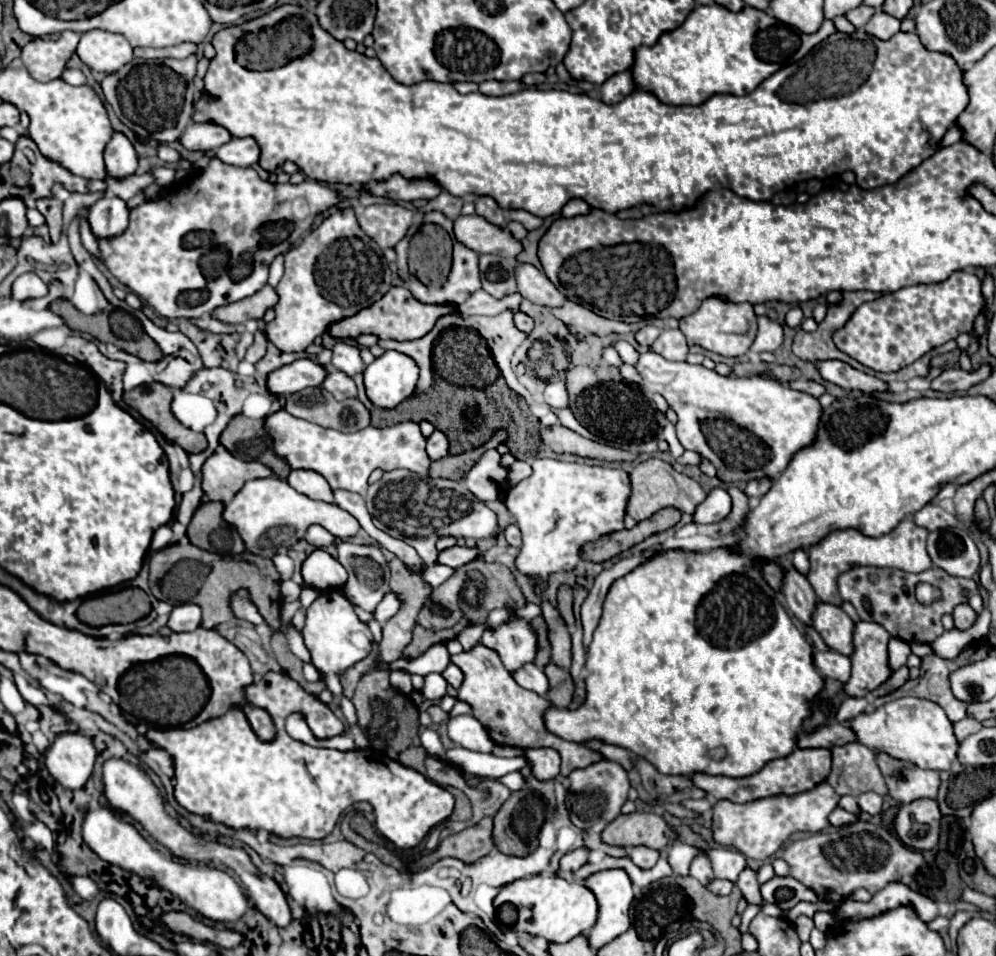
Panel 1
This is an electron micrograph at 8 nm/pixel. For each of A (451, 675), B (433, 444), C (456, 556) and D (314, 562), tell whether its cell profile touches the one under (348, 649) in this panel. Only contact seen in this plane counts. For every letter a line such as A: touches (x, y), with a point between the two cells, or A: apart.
A: apart
B: apart
C: apart
D: touches (331, 589)

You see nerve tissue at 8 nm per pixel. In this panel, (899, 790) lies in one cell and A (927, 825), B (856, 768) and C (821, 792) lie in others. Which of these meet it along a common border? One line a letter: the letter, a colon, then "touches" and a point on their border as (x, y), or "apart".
A: touches (918, 798)
B: touches (881, 773)
C: apart

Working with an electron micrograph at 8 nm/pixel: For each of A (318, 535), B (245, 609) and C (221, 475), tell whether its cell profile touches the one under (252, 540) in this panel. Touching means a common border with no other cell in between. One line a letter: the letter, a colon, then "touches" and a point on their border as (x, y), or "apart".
A: touches (323, 528)
B: apart
C: touches (243, 485)

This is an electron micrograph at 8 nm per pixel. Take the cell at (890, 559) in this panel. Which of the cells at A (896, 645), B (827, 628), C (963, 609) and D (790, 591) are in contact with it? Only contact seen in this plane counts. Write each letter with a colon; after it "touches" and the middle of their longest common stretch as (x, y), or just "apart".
A: apart
B: touches (830, 603)
C: apart
D: touches (813, 588)

